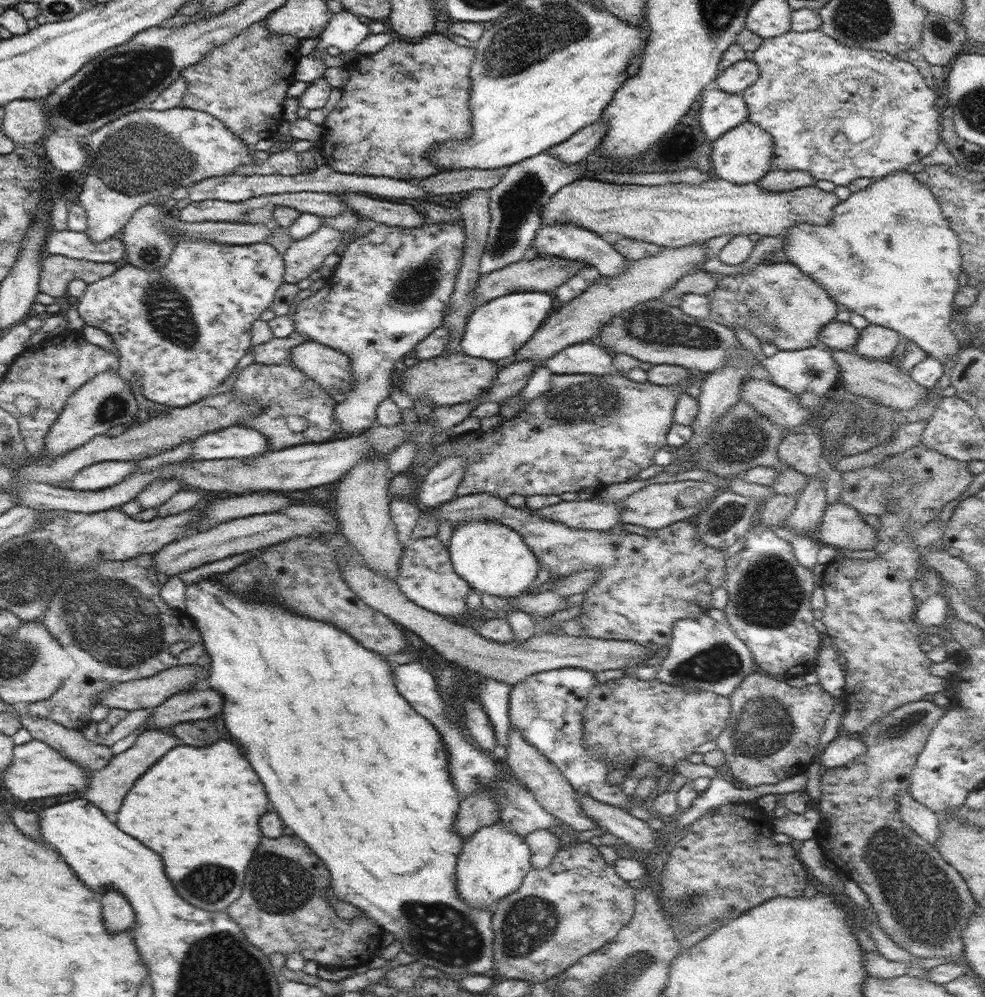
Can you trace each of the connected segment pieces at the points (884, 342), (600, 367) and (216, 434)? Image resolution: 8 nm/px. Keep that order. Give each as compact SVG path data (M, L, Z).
M871 323L859 331L852 351L870 359L890 359L901 340L901 334L895 330Z
M589 341L567 346L545 361L545 364L556 375L618 373L614 356L610 356L604 347Z
M239 424L204 433L194 439L191 448L196 460L254 457L266 451L270 451L268 438Z

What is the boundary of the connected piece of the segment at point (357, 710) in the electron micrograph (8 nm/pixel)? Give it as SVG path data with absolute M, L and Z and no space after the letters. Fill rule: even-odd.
M212 575L206 576L206 578L202 578L202 580L198 580L198 583L188 584L186 586L185 591L185 609L189 618L192 620L194 627L200 630L200 634L202 634L202 641L205 647L205 652L210 656L211 665L208 667L210 670L210 676L207 678L207 682L205 686L208 688L212 688L212 690L216 690L218 694L222 694L222 698L224 698L224 705L222 705L222 715L224 715L224 721L226 723L226 728L228 732L231 734L231 738L236 742L236 744L240 744L248 754L246 754L246 760L252 764L252 768L256 770L256 774L260 776L260 780L262 780L262 784L266 786L266 792L268 792L268 796L270 796L270 802L276 806L276 810L278 810L278 814L280 814L280 818L286 822L286 826L290 826L292 830L294 830L294 835L300 836L310 848L312 848L312 852L316 854L316 856L320 856L322 858L322 862L328 866L328 870L332 872L332 888L336 888L334 892L336 892L336 896L340 900L344 900L350 904L353 904L361 911L366 912L366 914L370 915L372 919L378 921L378 925L382 927L388 939L396 939L401 942L402 950L405 950L410 954L411 957L414 958L416 962L420 961L424 963L424 966L431 966L437 968L445 972L447 976L450 978L461 980L463 977L468 975L482 975L486 974L487 970L495 968L495 962L493 957L493 938L494 932L492 928L492 908L474 908L474 906L468 906L462 898L460 898L460 894L458 894L458 890L456 890L456 866L459 854L462 852L462 847L464 844L464 838L456 830L454 830L454 821L456 821L456 813L458 813L458 809L460 806L461 796L458 794L458 790L454 788L454 784L452 784L452 780L450 780L450 770L448 770L448 754L446 754L446 746L444 746L444 742L442 742L442 736L438 734L436 728L430 724L430 722L423 718L420 714L417 714L410 706L410 703L398 692L396 685L394 685L394 673L393 672L393 665L389 663L386 657L383 657L376 652L370 651L364 646L361 646L352 635L346 633L346 631L339 630L336 626L332 624L320 620L314 620L309 618L308 616L303 616L302 614L297 614L297 612L293 612L293 610L288 610L288 608L282 608L282 606L278 606L278 604L270 604L270 602L240 602L240 600L248 600L248 598L244 598L244 596L236 596L234 592L230 592L230 588L226 588L225 584L221 582L221 580L215 580Z

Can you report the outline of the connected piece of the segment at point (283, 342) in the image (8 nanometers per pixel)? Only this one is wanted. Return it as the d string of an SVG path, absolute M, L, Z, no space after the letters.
M298 331L292 332L286 338L273 337L267 343L251 346L254 361L258 364L276 364L288 363L290 361L290 350L302 342L308 341L308 337Z

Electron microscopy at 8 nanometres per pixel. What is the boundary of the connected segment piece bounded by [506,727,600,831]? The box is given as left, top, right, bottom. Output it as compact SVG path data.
M511 728L508 736L508 746L506 748L507 768L516 776L516 778L526 785L526 789L530 789L530 793L536 797L536 800L542 808L554 815L565 825L570 825L574 830L598 830L600 825L590 820L586 815L580 801L578 801L578 794L572 788L572 785L566 780L566 777L558 770L558 767L550 762L544 754L540 753L536 746L530 744L526 740L526 736L522 731L514 731Z

